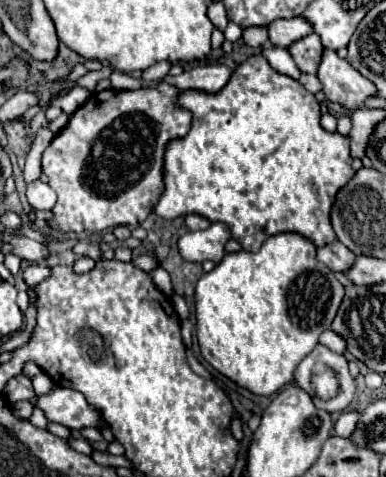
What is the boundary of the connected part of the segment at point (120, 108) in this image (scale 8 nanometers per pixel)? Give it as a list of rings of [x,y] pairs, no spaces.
[[[160,83],[156,89],[102,91],[70,117],[68,125],[44,151],[42,171],[58,193],[48,227],[66,231],[104,231],[108,227],[138,227],[162,193],[162,155],[168,141],[184,137],[192,115],[176,107],[178,89]]]

